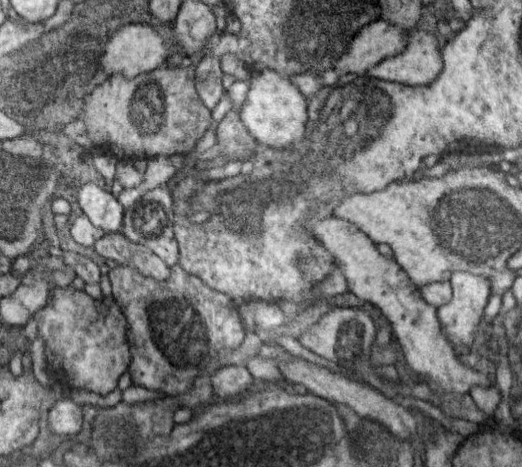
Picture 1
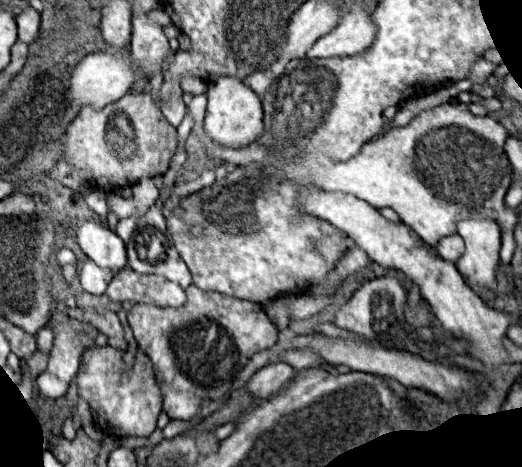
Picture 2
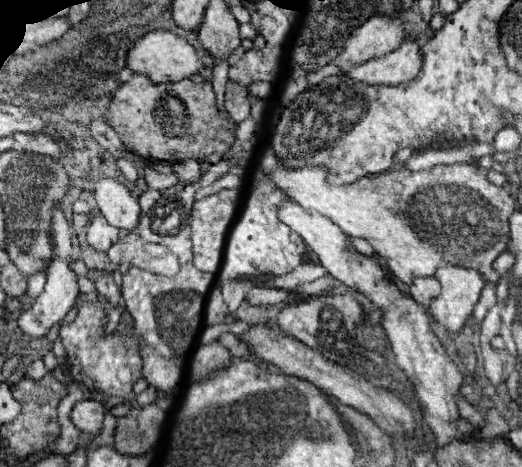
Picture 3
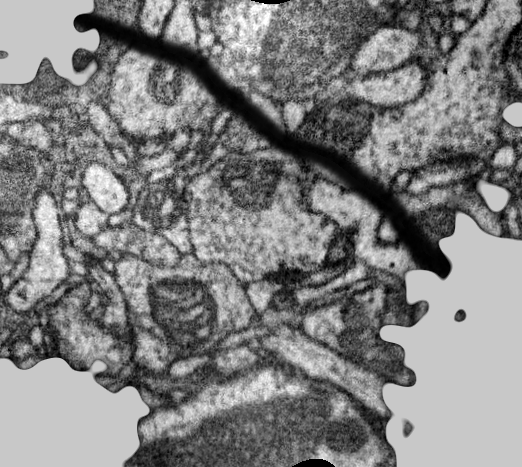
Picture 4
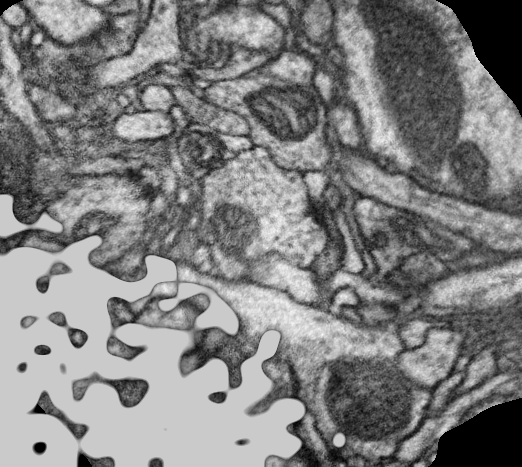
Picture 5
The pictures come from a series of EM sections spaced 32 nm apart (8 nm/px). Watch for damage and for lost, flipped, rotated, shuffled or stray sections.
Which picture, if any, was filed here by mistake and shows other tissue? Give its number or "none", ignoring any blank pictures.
none

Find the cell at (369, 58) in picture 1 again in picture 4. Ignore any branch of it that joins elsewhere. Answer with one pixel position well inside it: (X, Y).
(389, 47)

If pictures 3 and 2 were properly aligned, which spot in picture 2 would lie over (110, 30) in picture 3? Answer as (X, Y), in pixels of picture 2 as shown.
(52, 63)

